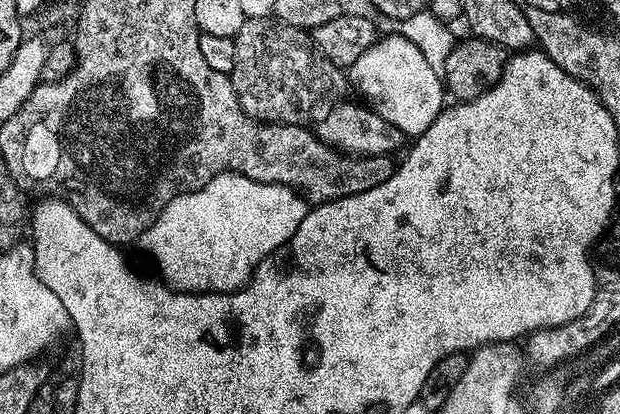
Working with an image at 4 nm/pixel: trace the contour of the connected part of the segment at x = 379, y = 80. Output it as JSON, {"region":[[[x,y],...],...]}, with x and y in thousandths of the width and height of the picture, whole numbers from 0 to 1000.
{"region":[[[650,80],[606,92],[603,109],[569,147],[563,181],[573,188],[581,225],[587,229],[584,237],[598,266],[621,283],[621,292],[653,331],[674,331],[685,321],[685,312],[692,312],[692,302],[698,302],[702,285],[715,271],[718,203],[711,181],[698,171],[679,121]]]}

